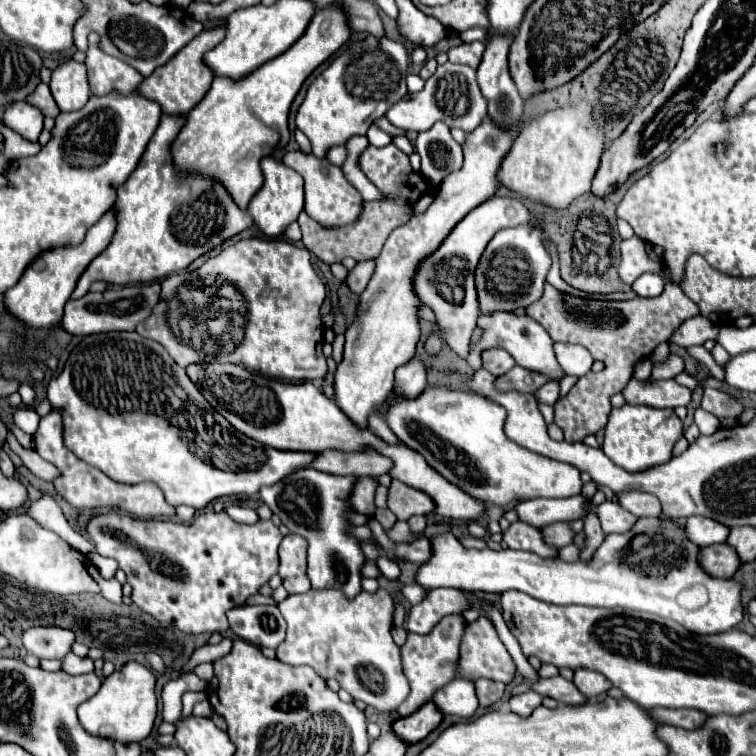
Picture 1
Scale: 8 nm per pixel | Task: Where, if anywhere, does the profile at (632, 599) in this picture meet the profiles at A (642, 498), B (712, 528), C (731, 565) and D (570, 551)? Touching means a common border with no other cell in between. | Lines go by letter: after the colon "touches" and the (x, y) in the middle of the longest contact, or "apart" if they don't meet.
A: touches (650, 517)
B: touches (689, 539)
C: touches (707, 573)
D: touches (567, 562)

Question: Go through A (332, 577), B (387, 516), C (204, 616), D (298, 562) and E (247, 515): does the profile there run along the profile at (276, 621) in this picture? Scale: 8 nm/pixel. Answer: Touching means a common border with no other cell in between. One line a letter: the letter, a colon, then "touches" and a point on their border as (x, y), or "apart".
A: apart
B: apart
C: touches (231, 609)
D: apart
E: apart

